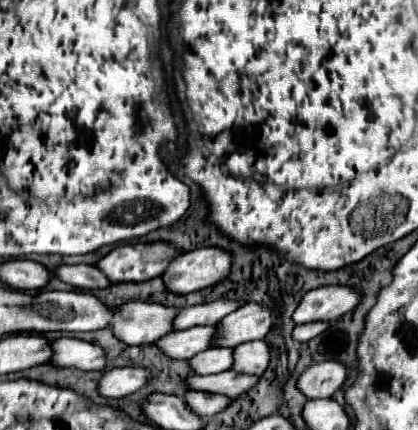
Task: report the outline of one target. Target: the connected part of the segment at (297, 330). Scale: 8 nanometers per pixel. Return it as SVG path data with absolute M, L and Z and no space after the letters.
M321 322L321 324L301 324L293 328L293 340L295 342L309 342L311 338L315 338L317 334L321 334L325 328L329 328L329 322Z

